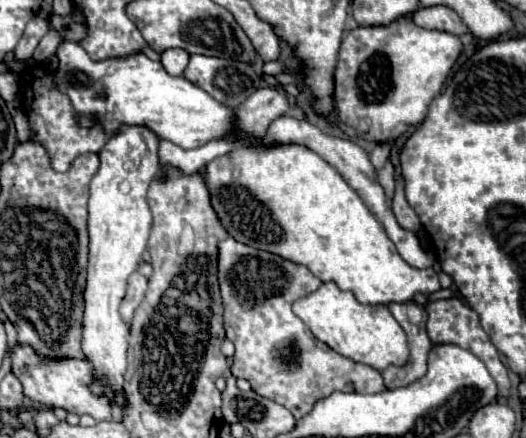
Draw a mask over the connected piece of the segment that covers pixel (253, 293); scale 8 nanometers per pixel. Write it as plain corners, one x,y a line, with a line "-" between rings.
233,238
219,242
219,286
225,308
225,332
227,338
235,344
231,372
235,378
245,378
253,392
263,398
269,398
295,414
295,418
307,416
315,402
327,398
333,392
365,392
375,394
385,390
383,374
367,364
355,362
333,352
325,342
317,340
313,332
297,318
291,310
293,302
303,294
309,294
321,286
321,280
309,272
309,268
279,258
271,252
261,252
251,246
245,246

